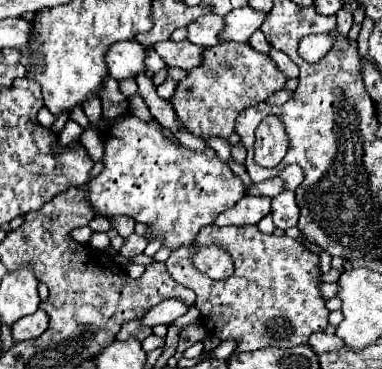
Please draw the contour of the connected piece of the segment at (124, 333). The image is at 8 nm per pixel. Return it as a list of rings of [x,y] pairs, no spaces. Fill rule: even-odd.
[[[129,320],[121,326],[121,330],[117,334],[117,340],[127,340],[131,336],[137,336],[141,330],[143,330],[143,324],[139,320]]]

